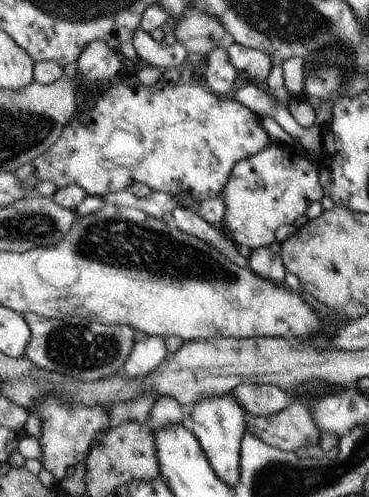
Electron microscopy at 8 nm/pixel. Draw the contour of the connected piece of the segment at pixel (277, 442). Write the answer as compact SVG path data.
M293 402L281 412L246 418L249 431L268 445L285 451L294 451L301 446L315 446L320 443L320 428L316 425L309 406Z

